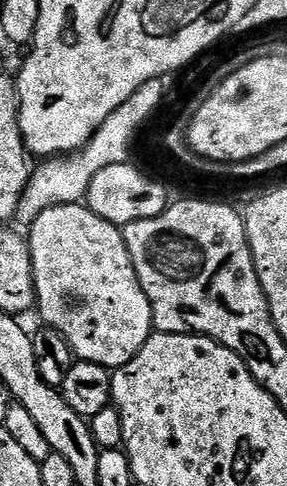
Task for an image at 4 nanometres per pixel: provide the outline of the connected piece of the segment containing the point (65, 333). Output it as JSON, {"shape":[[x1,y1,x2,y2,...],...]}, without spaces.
{"shape":[[80,203,78,205,58,205,41,211,41,215,37,215,37,219,30,222,29,229,31,229,29,244,31,246,31,262,33,263,33,279,35,280,35,304,37,313,43,316,42,324,48,329,55,329,59,332,68,342,78,360,92,361,98,365,104,365,105,368,112,371,129,363,129,359,133,359,133,355,137,355,137,351,141,351,144,343,151,338,153,326,151,323,151,304,137,279,137,271,133,267,133,259,127,250,120,226,101,219,94,211,88,209,86,204]]}

